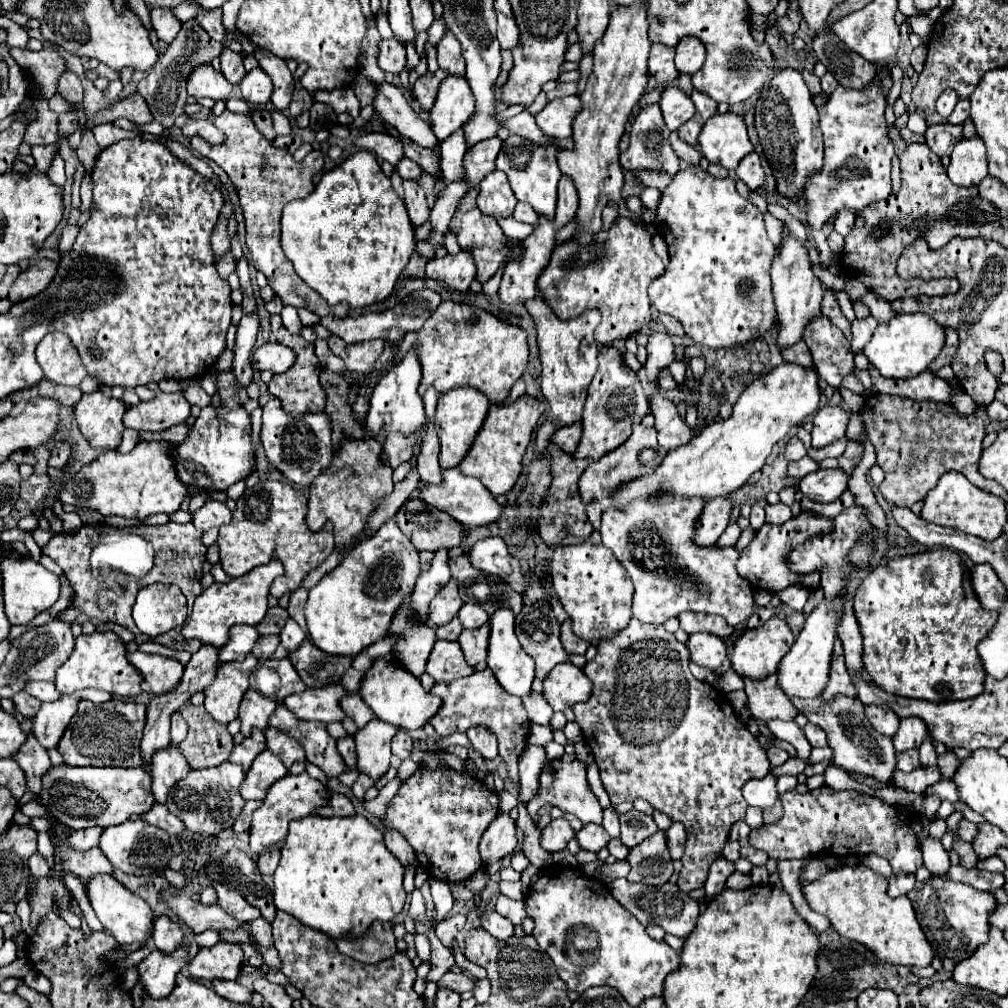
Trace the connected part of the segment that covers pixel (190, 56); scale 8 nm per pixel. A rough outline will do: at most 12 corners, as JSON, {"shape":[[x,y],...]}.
{"shape":[[198,21],[182,23],[138,93],[164,129],[184,113],[186,79],[220,55]]}

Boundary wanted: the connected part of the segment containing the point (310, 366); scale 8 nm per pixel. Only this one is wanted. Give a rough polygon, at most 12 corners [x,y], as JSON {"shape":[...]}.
{"shape":[[272,315],[276,341],[296,351],[290,371],[272,377],[268,391],[288,413],[324,411],[314,345]]}

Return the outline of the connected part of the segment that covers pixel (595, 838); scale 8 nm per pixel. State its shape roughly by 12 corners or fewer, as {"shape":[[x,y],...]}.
{"shape":[[584,825],[576,835],[582,849],[598,853],[610,835],[602,825]]}

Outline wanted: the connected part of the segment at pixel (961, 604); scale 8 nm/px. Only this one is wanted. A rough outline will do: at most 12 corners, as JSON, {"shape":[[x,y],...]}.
{"shape":[[958,553],[874,567],[864,669],[924,701],[982,693],[996,619]]}

